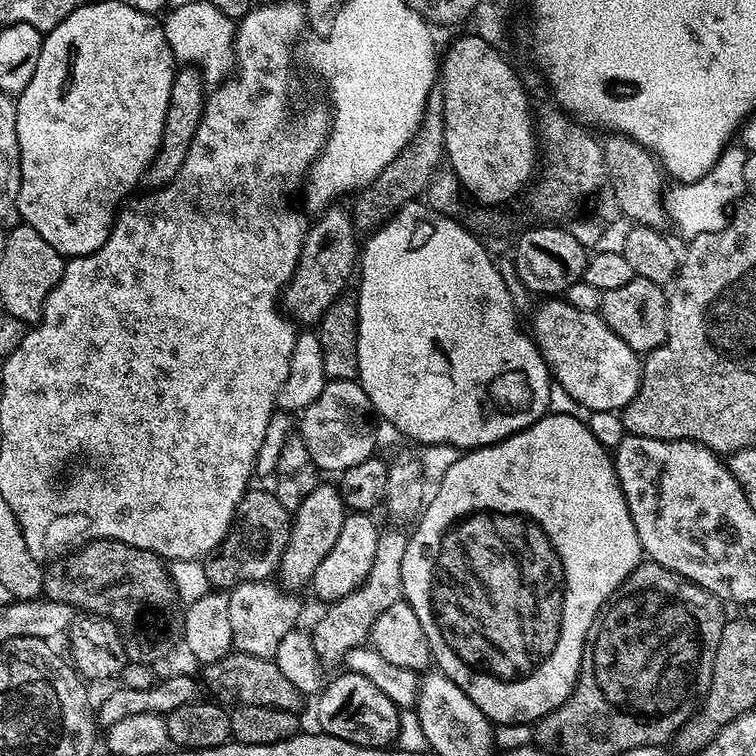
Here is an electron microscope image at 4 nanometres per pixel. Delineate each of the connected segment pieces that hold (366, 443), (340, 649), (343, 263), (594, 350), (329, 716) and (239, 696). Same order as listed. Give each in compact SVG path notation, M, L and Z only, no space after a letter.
M329 380L328 385L315 393L317 396L308 404L304 417L298 420L298 434L306 442L310 450L310 461L321 473L339 474L350 470L350 466L358 466L358 462L373 459L376 448L376 424L372 403L366 398L366 390L356 380Z
M385 531L378 542L378 550L376 551L376 557L374 558L374 566L370 566L370 574L366 576L362 582L362 586L358 586L358 590L346 594L346 598L331 601L331 603L327 605L328 613L317 622L316 629L311 629L310 635L313 640L319 642L318 651L325 665L343 665L344 657L348 655L350 649L367 645L372 634L372 624L378 618L378 614L382 614L382 610L390 610L390 606L394 606L394 602L398 602L403 597L402 558L406 554L408 538L409 533L407 531Z
M329 207L323 214L317 215L320 217L313 224L311 221L304 237L300 262L292 275L292 281L289 282L282 296L282 304L286 309L287 315L300 326L319 325L321 318L326 314L326 310L349 287L348 279L351 276L353 279L354 273L358 268L358 240L356 244L358 229L353 217L347 211L344 213L342 209L336 207Z
M564 298L545 300L548 301L536 312L531 331L551 379L589 413L619 413L638 394L641 357L606 326L599 311L576 309Z
M347 670L341 673L341 676L336 676L333 680L331 677L319 693L320 701L316 704L316 716L320 719L319 731L325 736L342 738L346 742L358 745L359 748L388 748L395 745L399 734L401 709L397 708L394 702L390 702L390 698L386 698L386 694L382 694L382 690L378 690L378 686L370 682L370 678L362 678L362 674L354 674Z
M232 650L221 660L213 664L203 665L202 684L205 689L213 692L217 701L228 706L245 704L246 706L270 706L274 710L286 710L287 712L299 713L302 694L278 670L275 659L254 658L250 654L242 654Z

